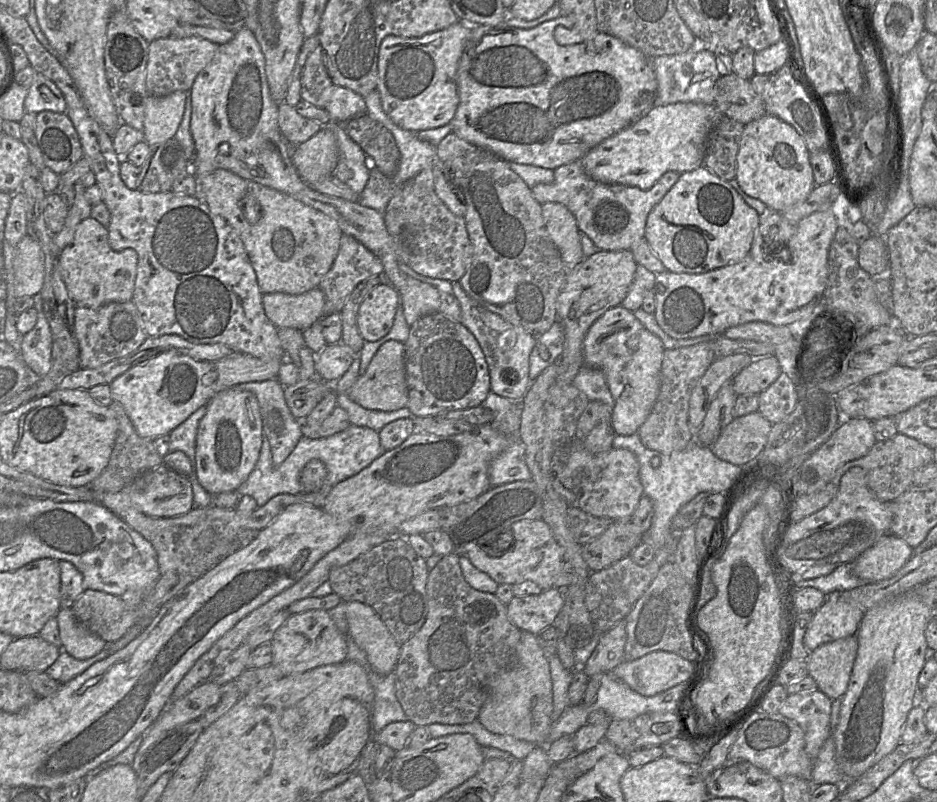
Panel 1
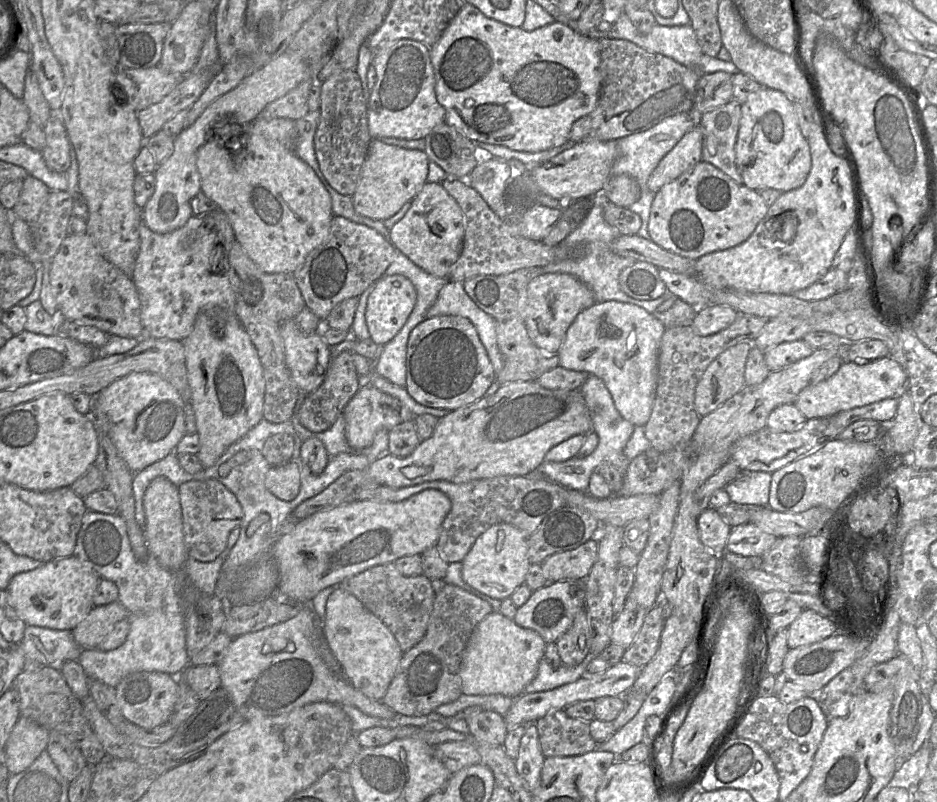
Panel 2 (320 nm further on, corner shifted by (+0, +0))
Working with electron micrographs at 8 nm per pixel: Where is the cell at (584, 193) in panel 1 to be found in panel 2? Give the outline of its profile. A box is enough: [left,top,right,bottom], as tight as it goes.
[647,125,702,193]

